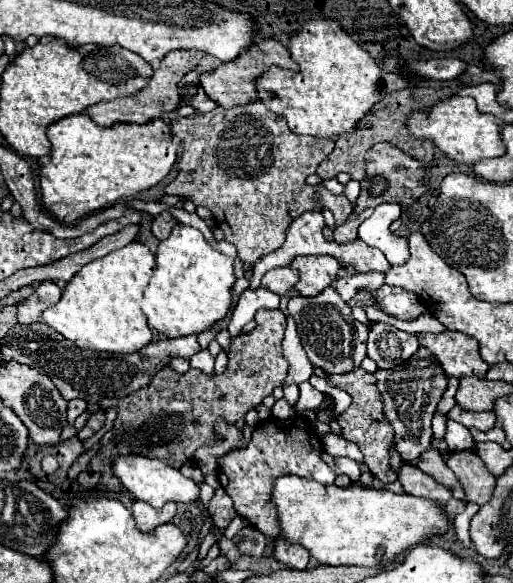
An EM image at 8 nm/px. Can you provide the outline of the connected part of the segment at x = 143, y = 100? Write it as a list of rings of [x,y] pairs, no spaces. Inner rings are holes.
[[[174,50],[170,54],[166,54],[158,66],[154,68],[154,74],[148,78],[148,84],[132,94],[132,96],[124,96],[124,98],[114,98],[114,100],[108,100],[108,102],[98,102],[98,104],[92,104],[86,108],[86,116],[90,120],[94,120],[96,124],[100,126],[110,126],[110,124],[116,124],[116,122],[134,122],[134,124],[144,124],[144,122],[150,122],[152,118],[160,118],[162,114],[168,114],[172,110],[178,108],[180,104],[180,96],[178,96],[178,82],[180,78],[194,70],[200,60],[202,60],[202,52],[196,52],[196,50]]]

